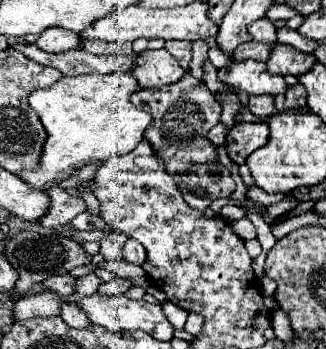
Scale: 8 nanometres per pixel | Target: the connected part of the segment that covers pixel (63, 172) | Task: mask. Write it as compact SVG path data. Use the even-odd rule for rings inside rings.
M131 72L121 74L85 74L63 76L51 88L35 90L29 96L29 106L37 112L41 124L45 124L47 140L41 156L41 166L31 172L21 172L31 188L43 190L47 182L61 182L69 178L73 168L85 160L109 160L131 152L141 140L145 128L151 124L151 114L131 104L131 94L139 90L139 84Z

